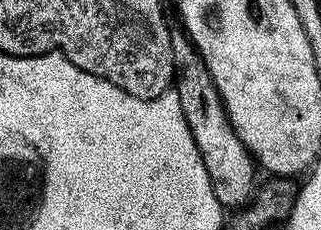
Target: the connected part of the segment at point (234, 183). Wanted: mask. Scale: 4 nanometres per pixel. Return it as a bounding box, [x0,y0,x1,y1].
[172,31,257,210]

